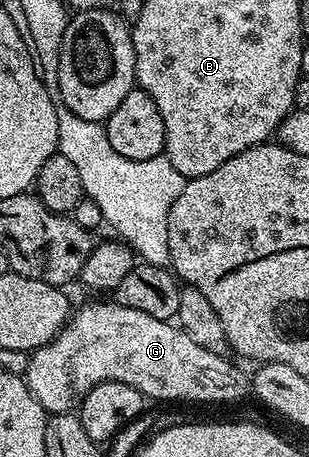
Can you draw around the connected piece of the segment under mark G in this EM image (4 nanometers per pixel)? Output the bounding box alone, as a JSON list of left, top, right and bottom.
[23,300,248,415]

